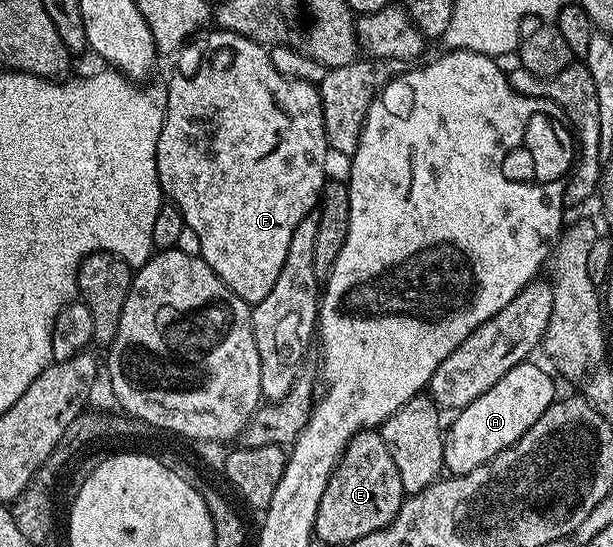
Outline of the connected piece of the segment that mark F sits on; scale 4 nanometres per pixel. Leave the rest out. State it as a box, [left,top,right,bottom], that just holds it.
[157,31,331,306]

